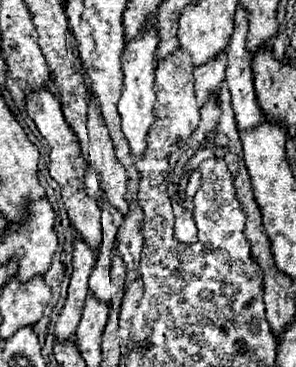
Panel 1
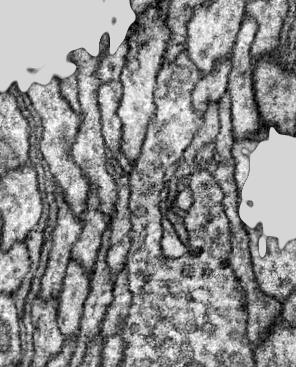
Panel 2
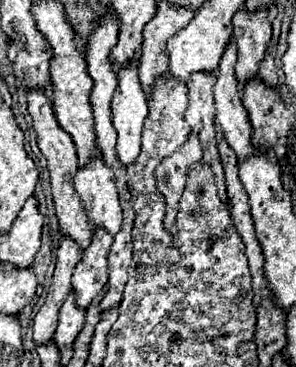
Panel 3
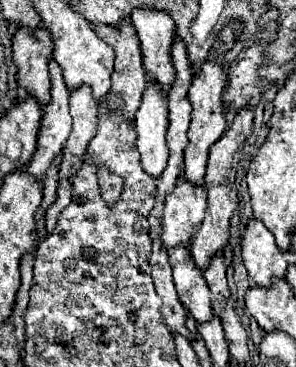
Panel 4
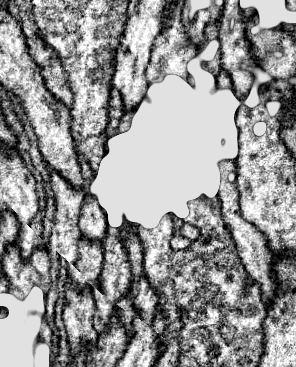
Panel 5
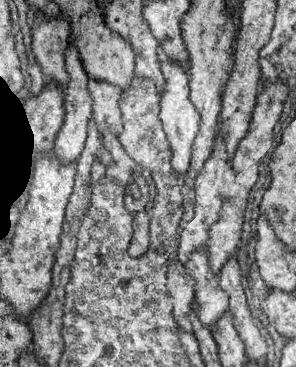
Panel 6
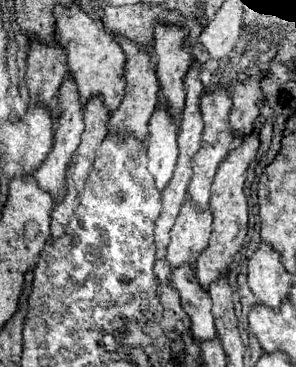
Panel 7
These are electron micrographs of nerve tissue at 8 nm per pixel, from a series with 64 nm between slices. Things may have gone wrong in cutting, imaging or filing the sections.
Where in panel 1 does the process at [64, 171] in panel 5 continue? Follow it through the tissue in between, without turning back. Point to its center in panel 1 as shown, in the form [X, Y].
[68, 167]

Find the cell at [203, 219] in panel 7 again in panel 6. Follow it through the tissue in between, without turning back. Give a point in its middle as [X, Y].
[213, 187]

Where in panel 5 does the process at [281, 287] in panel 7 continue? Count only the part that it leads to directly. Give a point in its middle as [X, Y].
[5, 176]

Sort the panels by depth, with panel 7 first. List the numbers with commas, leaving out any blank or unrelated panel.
7, 4, 3, 6, 1, 2, 5

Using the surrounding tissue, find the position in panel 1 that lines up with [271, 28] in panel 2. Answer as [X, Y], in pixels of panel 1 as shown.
[265, 7]

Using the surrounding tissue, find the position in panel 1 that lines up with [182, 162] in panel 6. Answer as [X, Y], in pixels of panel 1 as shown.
[137, 147]

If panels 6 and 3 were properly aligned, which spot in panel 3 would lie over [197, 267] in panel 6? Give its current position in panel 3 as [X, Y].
[101, 233]

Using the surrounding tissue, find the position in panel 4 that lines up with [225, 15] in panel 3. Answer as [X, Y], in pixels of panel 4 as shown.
[59, 22]

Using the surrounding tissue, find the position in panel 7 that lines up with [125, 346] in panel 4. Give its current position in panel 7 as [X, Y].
[123, 350]

